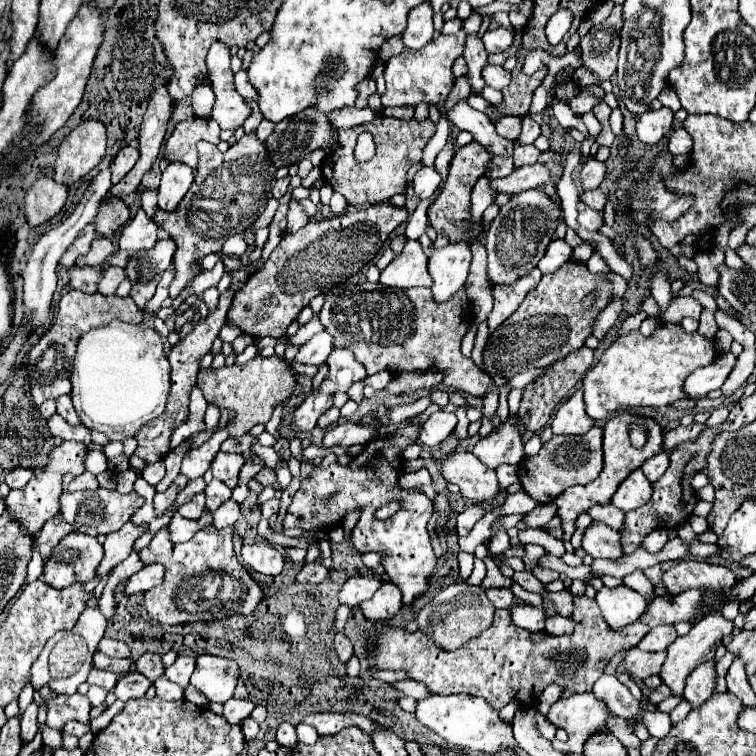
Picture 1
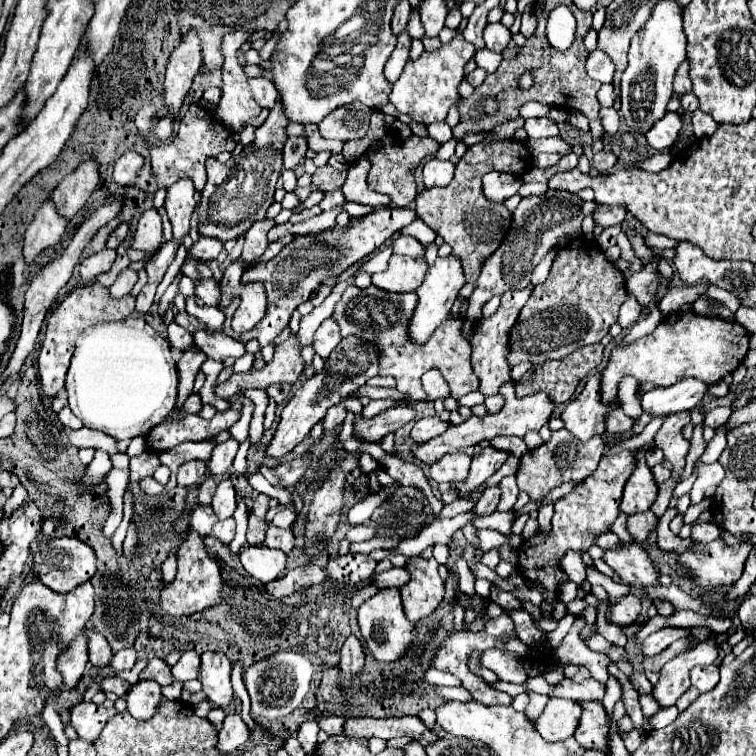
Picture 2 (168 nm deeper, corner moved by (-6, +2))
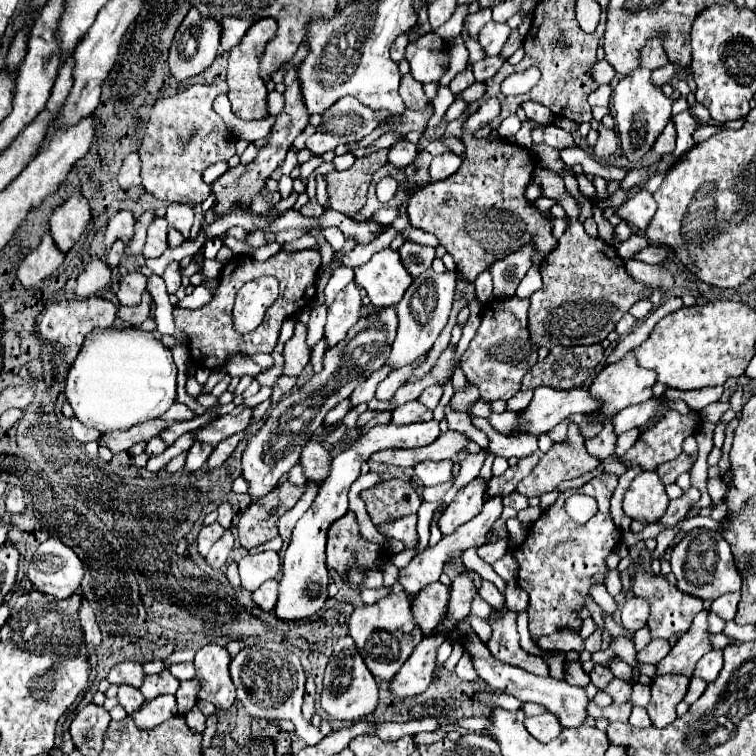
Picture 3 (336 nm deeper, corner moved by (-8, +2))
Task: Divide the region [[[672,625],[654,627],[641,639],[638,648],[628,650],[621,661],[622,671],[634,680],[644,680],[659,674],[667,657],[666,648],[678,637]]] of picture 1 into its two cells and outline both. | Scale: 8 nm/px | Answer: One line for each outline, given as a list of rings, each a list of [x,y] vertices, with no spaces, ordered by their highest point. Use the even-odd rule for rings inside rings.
[[[664,624],[654,627],[647,633],[638,648],[650,653],[666,652],[666,648],[678,637],[673,624]]]
[[[632,648],[621,661],[621,669],[634,680],[644,680],[651,675],[659,674],[666,657],[667,652],[650,653]]]

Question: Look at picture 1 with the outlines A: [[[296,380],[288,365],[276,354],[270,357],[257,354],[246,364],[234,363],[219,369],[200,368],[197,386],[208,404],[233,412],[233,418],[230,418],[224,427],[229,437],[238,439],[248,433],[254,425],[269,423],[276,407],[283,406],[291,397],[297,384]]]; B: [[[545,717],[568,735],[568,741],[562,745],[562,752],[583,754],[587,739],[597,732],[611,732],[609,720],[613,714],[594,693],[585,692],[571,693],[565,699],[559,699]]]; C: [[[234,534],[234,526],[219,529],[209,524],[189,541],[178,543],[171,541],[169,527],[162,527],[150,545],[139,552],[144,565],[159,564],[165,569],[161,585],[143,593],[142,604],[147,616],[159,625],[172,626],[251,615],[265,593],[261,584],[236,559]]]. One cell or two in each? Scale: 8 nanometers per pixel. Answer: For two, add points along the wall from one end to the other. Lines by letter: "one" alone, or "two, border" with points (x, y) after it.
A: one
B: one
C: one

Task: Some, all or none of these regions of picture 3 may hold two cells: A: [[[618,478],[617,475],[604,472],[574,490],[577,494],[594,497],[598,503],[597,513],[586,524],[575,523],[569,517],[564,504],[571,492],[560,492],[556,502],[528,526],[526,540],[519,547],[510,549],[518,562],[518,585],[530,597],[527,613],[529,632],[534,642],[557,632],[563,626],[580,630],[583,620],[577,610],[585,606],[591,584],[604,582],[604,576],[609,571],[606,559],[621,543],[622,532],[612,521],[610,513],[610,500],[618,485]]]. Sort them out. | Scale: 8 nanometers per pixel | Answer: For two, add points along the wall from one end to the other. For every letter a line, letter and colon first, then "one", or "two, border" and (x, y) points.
A: one

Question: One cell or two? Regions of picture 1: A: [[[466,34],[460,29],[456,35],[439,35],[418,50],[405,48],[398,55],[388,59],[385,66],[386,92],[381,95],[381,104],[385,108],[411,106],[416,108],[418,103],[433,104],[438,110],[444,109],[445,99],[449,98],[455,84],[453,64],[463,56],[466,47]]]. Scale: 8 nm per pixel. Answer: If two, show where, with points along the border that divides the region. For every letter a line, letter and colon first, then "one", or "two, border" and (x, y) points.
A: one

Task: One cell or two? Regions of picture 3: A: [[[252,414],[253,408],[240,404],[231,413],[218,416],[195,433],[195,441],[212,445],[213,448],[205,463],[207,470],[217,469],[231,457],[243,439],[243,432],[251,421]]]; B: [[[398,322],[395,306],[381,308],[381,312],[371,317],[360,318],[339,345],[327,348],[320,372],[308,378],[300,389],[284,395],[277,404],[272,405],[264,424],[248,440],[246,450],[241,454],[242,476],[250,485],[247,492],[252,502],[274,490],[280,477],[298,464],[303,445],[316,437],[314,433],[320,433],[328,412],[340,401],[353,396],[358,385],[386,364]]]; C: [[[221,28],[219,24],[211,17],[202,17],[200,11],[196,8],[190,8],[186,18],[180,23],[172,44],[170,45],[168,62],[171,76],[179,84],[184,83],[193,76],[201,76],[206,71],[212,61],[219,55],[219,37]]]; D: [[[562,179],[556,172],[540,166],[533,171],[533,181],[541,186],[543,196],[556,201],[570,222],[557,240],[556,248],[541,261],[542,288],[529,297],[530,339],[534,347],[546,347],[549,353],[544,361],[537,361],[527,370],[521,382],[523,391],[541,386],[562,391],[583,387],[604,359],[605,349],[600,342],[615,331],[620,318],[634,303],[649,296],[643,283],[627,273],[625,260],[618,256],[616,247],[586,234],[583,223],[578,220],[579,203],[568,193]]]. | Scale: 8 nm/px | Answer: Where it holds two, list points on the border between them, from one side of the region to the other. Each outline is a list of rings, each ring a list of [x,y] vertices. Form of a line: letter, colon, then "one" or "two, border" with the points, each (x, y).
A: two, border (242, 432), (231, 434), (213, 448)
B: one
C: one
D: two, border (599, 343), (573, 346), (557, 345), (549, 350)

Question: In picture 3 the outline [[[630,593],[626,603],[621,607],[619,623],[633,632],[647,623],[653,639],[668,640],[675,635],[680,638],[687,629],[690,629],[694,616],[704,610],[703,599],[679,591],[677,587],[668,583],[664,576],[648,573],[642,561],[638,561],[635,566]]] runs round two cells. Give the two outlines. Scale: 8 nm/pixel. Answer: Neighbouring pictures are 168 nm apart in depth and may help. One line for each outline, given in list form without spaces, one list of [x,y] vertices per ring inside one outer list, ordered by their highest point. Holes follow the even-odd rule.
[[[638,561],[638,564],[635,566],[630,593],[647,601],[647,605],[650,608],[647,625],[650,627],[653,639],[668,640],[675,635],[677,638],[680,638],[683,633],[686,633],[687,629],[690,629],[694,616],[699,611],[704,610],[703,599],[679,591],[677,587],[668,583],[664,576],[648,573],[644,569],[642,561]]]
[[[628,595],[621,607],[620,625],[629,631],[637,631],[647,623],[650,608],[641,597]]]

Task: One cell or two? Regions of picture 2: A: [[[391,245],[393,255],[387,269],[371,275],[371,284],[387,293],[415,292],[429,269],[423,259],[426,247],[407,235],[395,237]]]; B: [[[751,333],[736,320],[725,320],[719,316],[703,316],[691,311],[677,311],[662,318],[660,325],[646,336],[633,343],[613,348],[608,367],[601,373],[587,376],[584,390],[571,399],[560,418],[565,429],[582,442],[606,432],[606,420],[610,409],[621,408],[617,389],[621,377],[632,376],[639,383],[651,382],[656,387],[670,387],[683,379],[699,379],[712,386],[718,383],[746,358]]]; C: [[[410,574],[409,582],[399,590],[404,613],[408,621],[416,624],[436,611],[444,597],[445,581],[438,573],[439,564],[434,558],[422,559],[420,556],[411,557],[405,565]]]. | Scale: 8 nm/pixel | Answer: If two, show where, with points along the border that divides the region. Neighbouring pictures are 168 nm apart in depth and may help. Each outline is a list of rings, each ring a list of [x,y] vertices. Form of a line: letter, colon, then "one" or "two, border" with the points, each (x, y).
A: two, border (393, 254), (408, 256), (422, 258)
B: two, border (601, 373), (600, 390), (602, 397), (609, 404), (618, 399)
C: one

